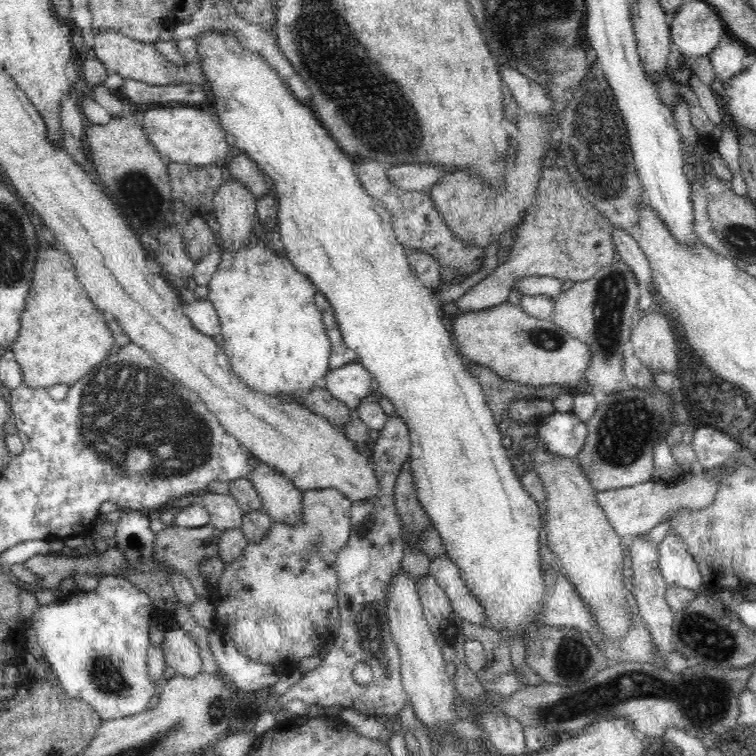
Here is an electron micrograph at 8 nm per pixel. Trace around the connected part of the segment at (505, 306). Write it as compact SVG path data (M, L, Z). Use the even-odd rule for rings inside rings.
M510 301L503 302L482 312L466 312L460 310L452 314L452 336L456 341L459 354L467 363L481 364L491 368L502 380L517 382L528 386L548 386L548 384L560 384L564 389L580 386L586 380L586 372L592 362L592 350L588 343L582 339L568 334L560 328L552 319L532 318L519 305Z

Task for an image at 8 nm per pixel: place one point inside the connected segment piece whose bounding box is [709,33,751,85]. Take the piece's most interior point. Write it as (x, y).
(728, 58)

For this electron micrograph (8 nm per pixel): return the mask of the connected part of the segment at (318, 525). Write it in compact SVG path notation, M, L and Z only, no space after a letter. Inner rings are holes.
M336 489L303 491L302 516L295 523L272 522L260 539L249 541L240 558L225 564L218 586L212 586L209 600L216 607L224 634L232 639L240 654L262 664L296 664L306 656L319 654L322 642L330 638L328 614L337 606L339 576L335 560L351 529L354 504Z

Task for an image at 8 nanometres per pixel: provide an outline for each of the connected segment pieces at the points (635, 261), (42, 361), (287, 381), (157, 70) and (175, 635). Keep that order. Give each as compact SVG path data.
M612 226L610 231L612 231L612 239L615 243L618 259L631 268L640 288L648 291L656 289L652 278L652 267L650 267L637 239L628 235L621 228L613 228Z
M60 248L40 250L32 270L34 274L30 279L32 282L29 280L28 296L20 319L19 336L16 337L10 352L14 353L14 360L23 372L24 385L44 389L56 384L70 385L88 374L93 366L110 355L114 337L107 325L108 316L88 298L73 269L73 260L70 260L66 250Z
M250 234L248 238L250 238L250 244L252 244L252 246L248 246L246 250L236 248L236 250L224 250L224 252L222 252L220 262L217 264L217 268L207 284L209 290L207 299L214 305L221 324L219 340L222 342L224 350L226 350L226 353L230 357L231 366L234 367L234 371L242 377L242 381L246 381L246 383L254 387L254 389L268 390L275 396L287 394L289 397L297 397L303 391L314 388L316 381L320 380L320 378L325 378L326 373L329 371L328 362L331 352L331 342L328 338L321 312L316 307L314 301L316 287L310 278L300 274L300 271L296 270L291 260L286 260L286 258L282 258L282 256L276 256L276 252L274 252L272 248L260 246L260 242L258 242L256 236Z
M98 31L94 34L95 58L97 58L107 70L117 72L123 79L130 78L138 82L155 83L160 86L164 83L199 83L203 85L205 78L201 72L199 56L196 56L191 63L187 65L176 65L168 61L165 55L156 50L152 43L142 43L134 40L131 36L126 36L118 31Z
M182 627L166 630L161 647L165 665L174 668L176 675L195 677L201 672L200 649Z

